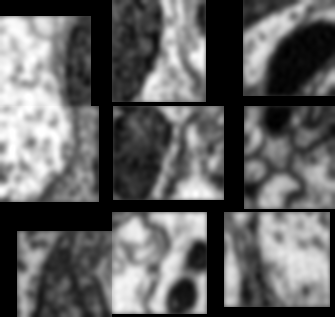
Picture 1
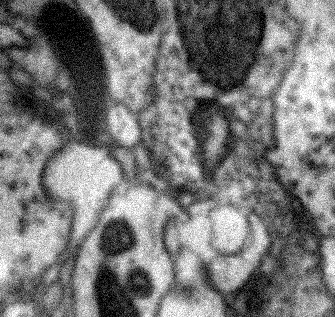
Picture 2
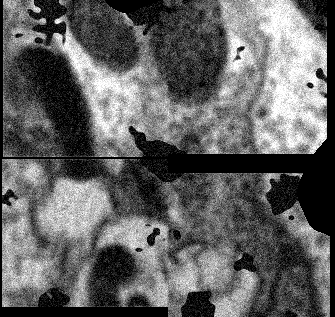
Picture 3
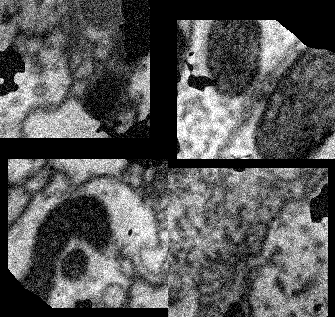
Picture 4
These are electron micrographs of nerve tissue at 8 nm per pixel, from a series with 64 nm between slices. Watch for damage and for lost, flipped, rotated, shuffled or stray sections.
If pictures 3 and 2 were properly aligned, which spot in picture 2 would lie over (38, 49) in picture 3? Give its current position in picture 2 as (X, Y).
(64, 8)

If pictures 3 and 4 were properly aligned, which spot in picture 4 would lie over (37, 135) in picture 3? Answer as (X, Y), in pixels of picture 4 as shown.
(89, 45)

